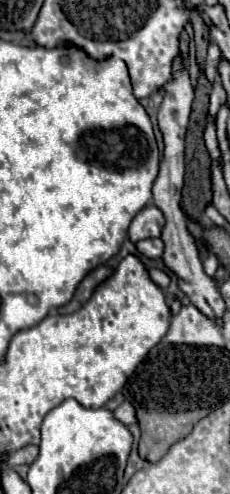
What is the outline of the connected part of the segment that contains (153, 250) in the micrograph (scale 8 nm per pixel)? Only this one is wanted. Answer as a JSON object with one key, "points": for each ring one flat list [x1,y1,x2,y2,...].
{"points":[[144,239,144,241,138,241,136,243,138,251,150,259,156,259,162,255,164,251,164,245,162,245,162,239]]}

